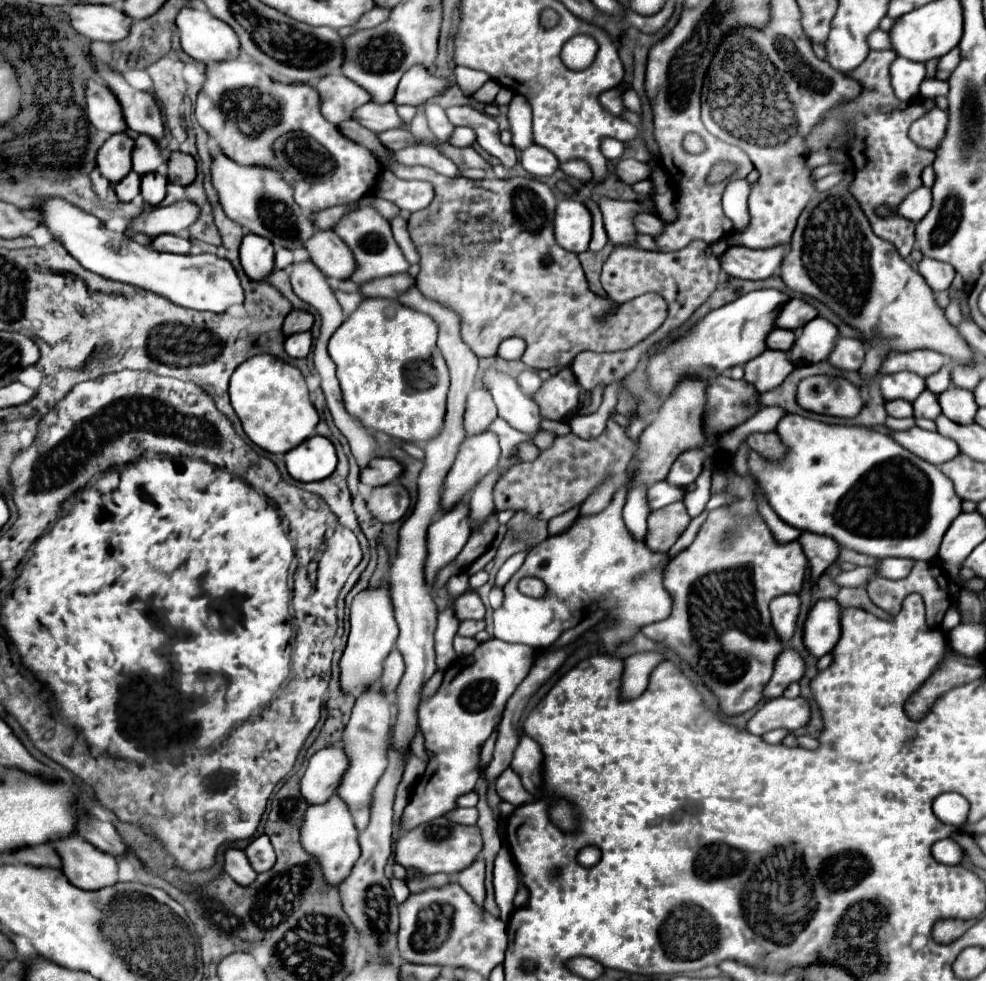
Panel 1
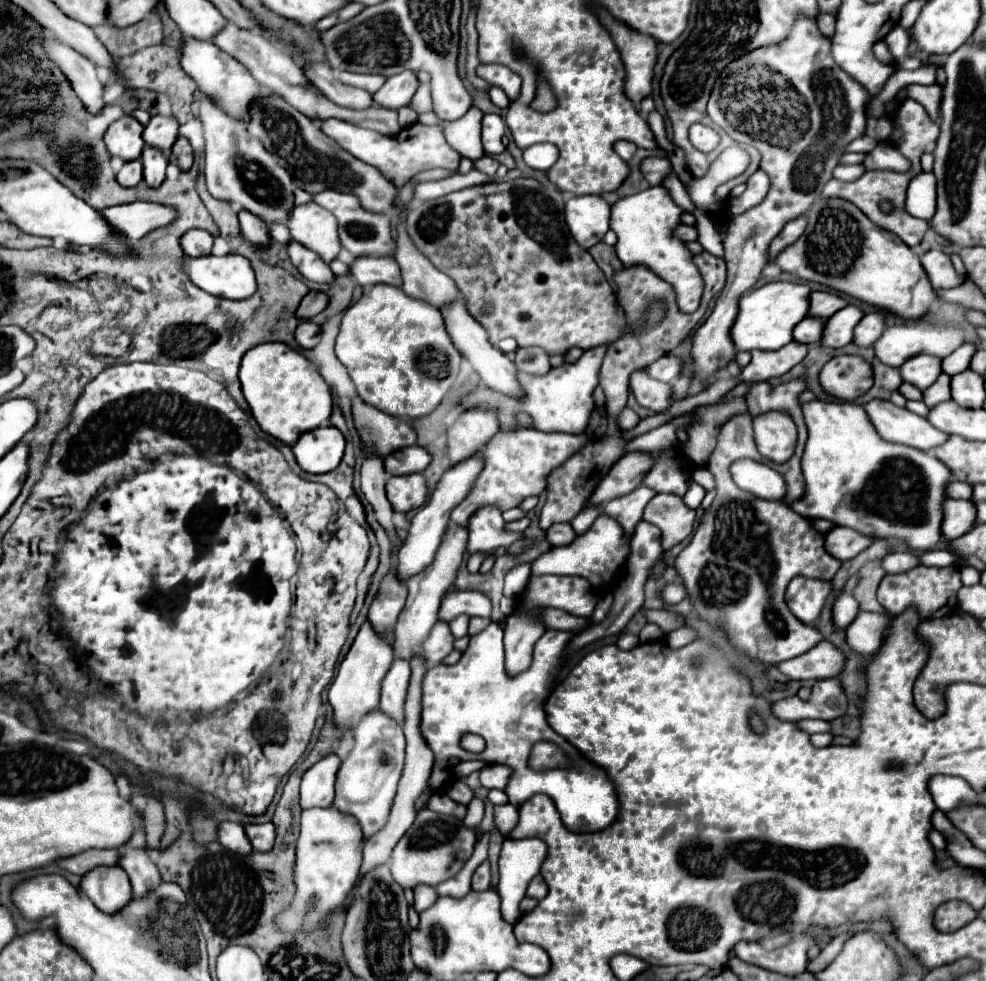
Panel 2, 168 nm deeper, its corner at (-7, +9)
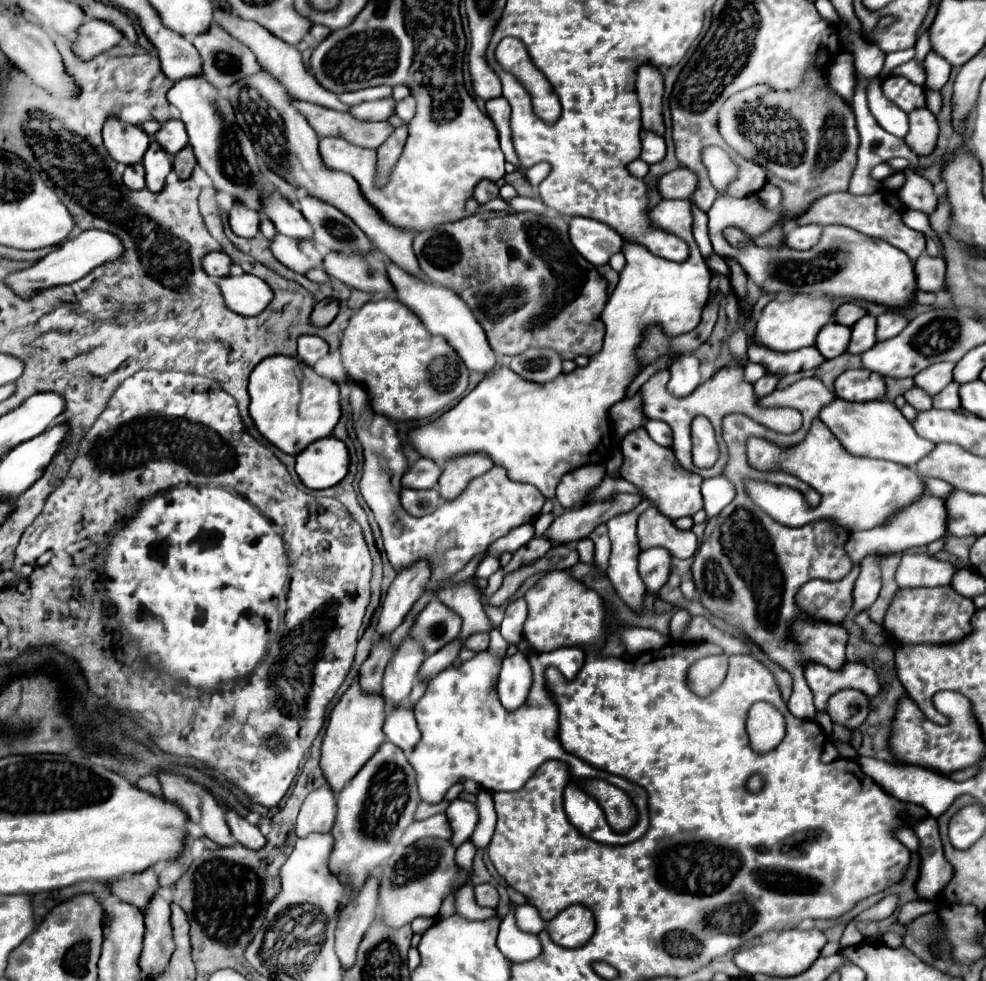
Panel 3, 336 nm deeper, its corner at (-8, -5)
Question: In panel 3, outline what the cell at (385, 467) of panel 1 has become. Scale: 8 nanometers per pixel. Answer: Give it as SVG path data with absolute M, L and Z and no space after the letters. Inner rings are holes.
M420 458L402 478L402 486L404 488L414 488L414 490L422 490L422 488L434 488L438 484L438 478L442 474L442 468L428 460L428 458Z

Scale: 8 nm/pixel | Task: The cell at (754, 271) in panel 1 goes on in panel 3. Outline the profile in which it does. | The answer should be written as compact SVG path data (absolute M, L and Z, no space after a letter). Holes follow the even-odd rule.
M818 224L792 226L786 234L786 244L794 250L808 250L818 244L820 236L822 236L822 228Z

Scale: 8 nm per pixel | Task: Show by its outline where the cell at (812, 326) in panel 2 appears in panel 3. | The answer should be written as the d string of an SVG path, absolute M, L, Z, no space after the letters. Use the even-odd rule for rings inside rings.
M826 324L822 328L822 332L816 338L816 348L820 350L820 354L824 358L836 358L840 354L846 352L848 342L850 342L850 328L848 326L840 326L840 324Z

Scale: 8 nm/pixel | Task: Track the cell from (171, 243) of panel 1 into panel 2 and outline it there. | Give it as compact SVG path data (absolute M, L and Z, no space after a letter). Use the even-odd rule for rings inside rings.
M187 230L181 236L181 248L187 256L205 256L211 252L213 236L205 230Z

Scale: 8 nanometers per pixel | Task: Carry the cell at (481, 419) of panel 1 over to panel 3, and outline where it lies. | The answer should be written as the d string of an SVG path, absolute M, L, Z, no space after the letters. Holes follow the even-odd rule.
M466 454L444 464L444 472L440 476L440 496L444 500L458 498L470 480L482 476L492 468L492 460L484 454Z

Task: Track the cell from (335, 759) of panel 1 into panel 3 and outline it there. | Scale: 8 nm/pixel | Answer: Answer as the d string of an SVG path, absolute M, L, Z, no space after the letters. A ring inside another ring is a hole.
M328 786L310 792L296 820L296 836L304 838L312 832L330 832L336 820L336 796Z

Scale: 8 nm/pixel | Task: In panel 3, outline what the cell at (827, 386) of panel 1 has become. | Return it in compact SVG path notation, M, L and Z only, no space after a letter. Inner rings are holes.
M848 370L836 380L836 396L850 402L880 400L886 394L884 378L872 370Z

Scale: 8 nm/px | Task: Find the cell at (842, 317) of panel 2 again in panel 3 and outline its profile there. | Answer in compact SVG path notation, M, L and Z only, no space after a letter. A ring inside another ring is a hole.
M864 316L858 320L858 324L852 326L852 338L848 344L848 352L852 354L862 354L868 348L876 346L876 318L874 316Z

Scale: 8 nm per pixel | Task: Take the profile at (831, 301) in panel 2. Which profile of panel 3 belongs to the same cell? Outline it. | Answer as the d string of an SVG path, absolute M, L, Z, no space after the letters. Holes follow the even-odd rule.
M846 302L846 304L842 304L842 306L836 310L836 314L834 314L836 322L838 322L838 324L844 324L844 326L856 324L862 316L866 316L866 310L864 310L862 306L858 306L856 302Z

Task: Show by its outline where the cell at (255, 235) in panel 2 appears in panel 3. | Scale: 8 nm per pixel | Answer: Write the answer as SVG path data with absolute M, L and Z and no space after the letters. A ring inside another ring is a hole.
M234 202L230 214L230 228L236 236L242 238L254 238L258 234L258 212L254 208L248 208L246 204Z

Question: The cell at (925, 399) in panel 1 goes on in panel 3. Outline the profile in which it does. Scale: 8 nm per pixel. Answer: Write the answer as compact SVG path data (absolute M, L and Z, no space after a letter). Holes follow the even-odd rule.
M950 382L942 392L934 396L934 406L936 408L946 408L946 410L958 410L960 408L960 394L958 394L960 384Z

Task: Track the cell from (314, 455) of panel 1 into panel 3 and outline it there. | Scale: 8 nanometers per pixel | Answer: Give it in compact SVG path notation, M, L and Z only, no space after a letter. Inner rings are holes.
M334 436L312 442L296 456L296 472L302 484L312 490L322 490L338 484L348 474L348 464L348 448Z

